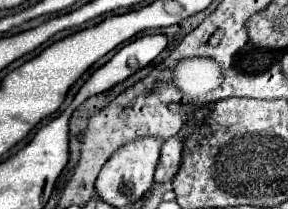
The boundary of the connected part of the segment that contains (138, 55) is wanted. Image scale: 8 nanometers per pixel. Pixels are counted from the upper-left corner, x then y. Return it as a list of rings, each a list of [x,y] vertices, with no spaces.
[[[153,33],[153,35],[143,35],[125,47],[121,47],[109,63],[99,67],[77,91],[77,101],[71,105],[79,105],[85,99],[109,91],[113,85],[125,81],[129,75],[137,73],[139,69],[147,67],[167,45],[167,37],[163,33]]]

